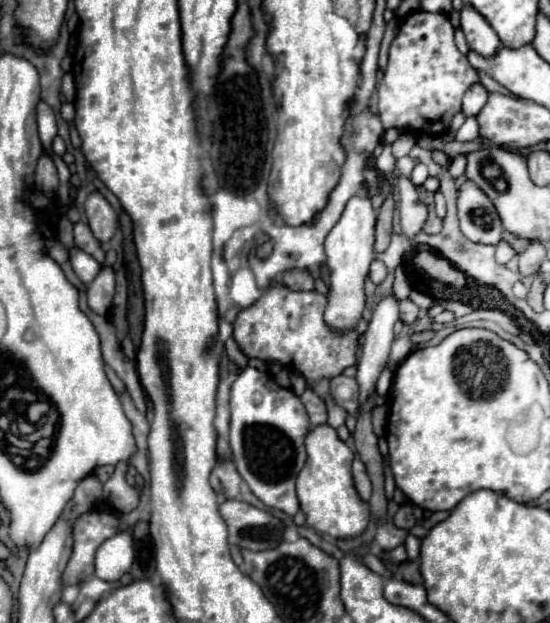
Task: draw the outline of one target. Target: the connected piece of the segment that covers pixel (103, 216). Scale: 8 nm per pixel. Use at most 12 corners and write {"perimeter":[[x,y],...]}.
{"perimeter":[[92,193],[86,217],[94,237],[108,243],[118,229],[110,203]]}

